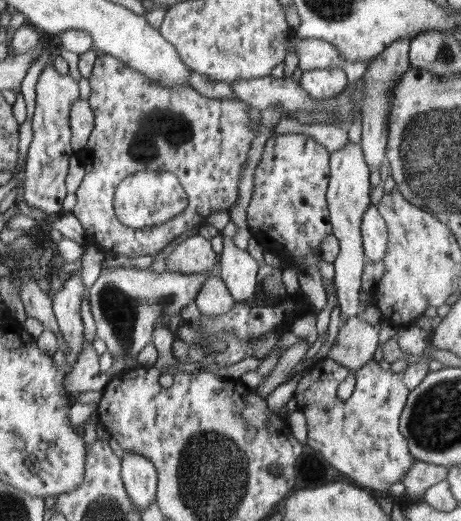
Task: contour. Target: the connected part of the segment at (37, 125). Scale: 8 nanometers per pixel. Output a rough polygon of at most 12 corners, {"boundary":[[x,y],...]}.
{"boundary":[[41,70],[23,202],[55,217],[73,154],[77,79]]}

